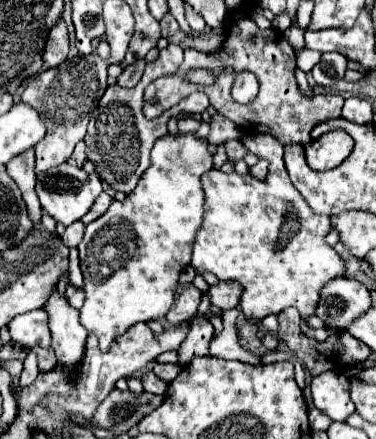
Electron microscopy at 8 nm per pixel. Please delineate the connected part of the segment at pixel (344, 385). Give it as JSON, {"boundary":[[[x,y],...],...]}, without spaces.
{"boundary":[[[335,371],[319,373],[311,379],[313,403],[333,421],[345,421],[355,413],[355,405],[349,397],[349,377]]]}

